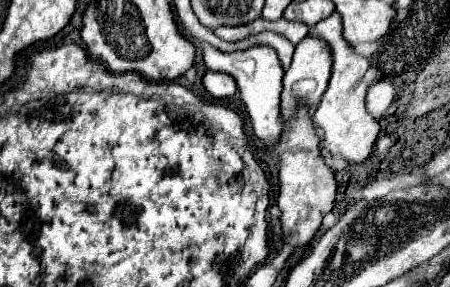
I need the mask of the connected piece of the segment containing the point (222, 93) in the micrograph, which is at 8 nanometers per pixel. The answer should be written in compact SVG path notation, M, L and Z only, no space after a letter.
M206 71L206 75L204 75L204 87L216 99L220 99L220 97L232 97L236 93L236 89L238 89L236 81L228 73L220 73L220 71Z

